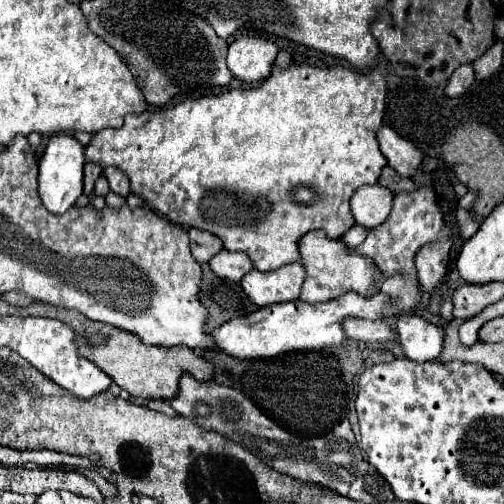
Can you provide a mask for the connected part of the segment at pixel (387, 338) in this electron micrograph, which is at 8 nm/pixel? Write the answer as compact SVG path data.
M346 320L346 334L350 334L356 342L398 342L396 334L386 322L370 322L370 320Z

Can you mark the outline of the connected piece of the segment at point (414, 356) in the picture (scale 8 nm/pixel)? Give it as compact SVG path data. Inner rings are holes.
M406 314L398 318L398 338L406 358L414 362L428 362L442 354L446 332L416 314Z

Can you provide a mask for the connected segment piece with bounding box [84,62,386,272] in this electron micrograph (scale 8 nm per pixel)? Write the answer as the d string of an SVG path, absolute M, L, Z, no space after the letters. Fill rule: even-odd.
M292 64L286 70L280 70L274 66L270 78L258 86L258 88L236 88L230 92L224 92L220 96L202 96L198 100L184 100L176 106L170 106L166 110L148 110L140 116L126 116L124 126L118 130L100 130L92 142L86 146L86 162L94 162L102 168L116 166L120 172L124 172L130 180L130 188L136 196L140 196L146 204L154 202L154 210L168 216L170 210L170 222L190 228L202 228L210 230L212 234L220 236L222 244L226 250L240 250L246 252L248 258L252 260L254 268L266 272L266 270L276 270L284 264L290 264L298 260L298 238L310 230L322 228L328 238L340 238L346 230L354 226L352 210L350 210L350 198L354 190L358 190L364 184L376 184L380 170L386 166L386 158L382 156L378 142L376 142L376 130L382 124L384 116L384 98L386 98L386 82L384 82L384 66L378 66L370 70L368 74L344 70L344 68L318 68L310 64ZM300 188L308 188L312 194L310 202L300 202L294 198L294 192Z

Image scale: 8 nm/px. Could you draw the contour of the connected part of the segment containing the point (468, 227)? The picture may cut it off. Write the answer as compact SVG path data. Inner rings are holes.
M464 208L456 210L456 224L458 224L460 238L464 238L464 240L472 238L478 232L478 228L480 228L480 222L468 210L464 210Z

